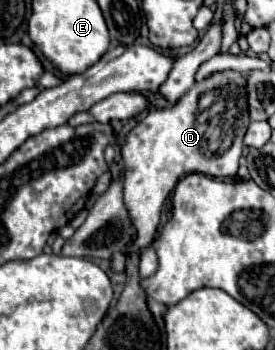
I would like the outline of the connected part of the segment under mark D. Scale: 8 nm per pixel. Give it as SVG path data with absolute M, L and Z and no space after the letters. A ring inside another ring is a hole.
M219 71L195 83L175 105L153 109L127 135L121 149L125 161L125 205L133 223L137 223L135 249L143 249L139 273L151 277L157 271L157 255L151 247L157 231L163 203L175 189L177 181L189 173L203 173L211 177L233 177L243 153L243 135L251 123L245 75L239 71ZM215 91L215 101L205 111L199 111L199 97Z

